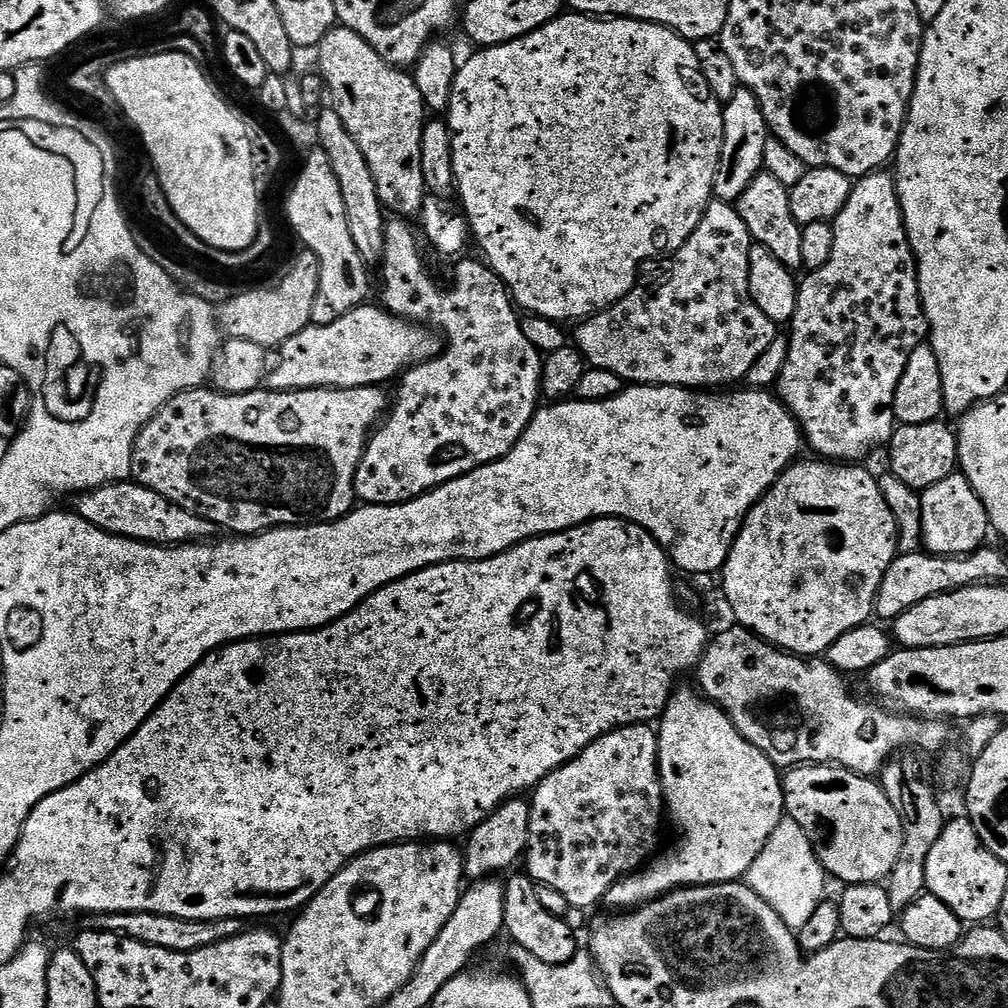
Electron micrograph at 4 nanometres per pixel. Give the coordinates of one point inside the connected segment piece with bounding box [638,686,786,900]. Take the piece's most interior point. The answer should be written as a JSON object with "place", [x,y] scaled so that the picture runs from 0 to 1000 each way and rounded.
{"place":[702,766]}

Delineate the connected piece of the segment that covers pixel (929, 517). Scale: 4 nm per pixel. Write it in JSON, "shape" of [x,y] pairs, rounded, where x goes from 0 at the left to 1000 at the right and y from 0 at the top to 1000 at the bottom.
{"shape":[[[945,470],[935,474],[935,478],[927,478],[927,482],[913,488],[915,502],[916,543],[927,552],[961,552],[977,543],[979,532],[982,532],[982,521],[978,502],[974,502],[974,494],[962,482],[962,478],[954,470]]]}

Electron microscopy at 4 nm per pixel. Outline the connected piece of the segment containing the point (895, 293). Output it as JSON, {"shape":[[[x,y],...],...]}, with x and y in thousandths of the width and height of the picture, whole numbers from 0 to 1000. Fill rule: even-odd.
{"shape":[[[870,169],[861,175],[854,175],[846,182],[845,192],[839,204],[829,214],[825,222],[827,232],[827,248],[819,260],[819,264],[803,269],[799,278],[793,279],[792,304],[788,308],[788,315],[781,330],[782,350],[780,363],[776,363],[776,371],[768,382],[769,392],[775,397],[783,411],[794,422],[797,436],[807,444],[809,451],[820,454],[825,458],[853,458],[856,452],[864,450],[868,444],[876,445],[885,439],[885,432],[889,430],[891,418],[887,407],[887,391],[891,391],[891,379],[895,379],[895,371],[899,368],[899,359],[903,359],[903,351],[911,342],[918,340],[921,333],[921,316],[917,311],[917,301],[913,299],[913,274],[909,271],[909,253],[905,250],[901,229],[897,223],[897,213],[893,203],[893,194],[889,190],[889,180],[880,170]]]}

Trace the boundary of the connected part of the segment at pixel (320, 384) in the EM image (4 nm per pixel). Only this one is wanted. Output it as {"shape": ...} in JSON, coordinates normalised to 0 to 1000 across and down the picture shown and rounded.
{"shape":[[[362,300],[347,308],[347,312],[339,312],[335,319],[310,321],[292,331],[292,335],[285,337],[277,346],[278,358],[269,362],[265,384],[272,389],[295,389],[305,385],[358,385],[368,381],[381,383],[384,377],[392,378],[402,367],[413,361],[422,361],[437,352],[438,337],[428,324],[390,313],[380,305],[370,302]]]}

